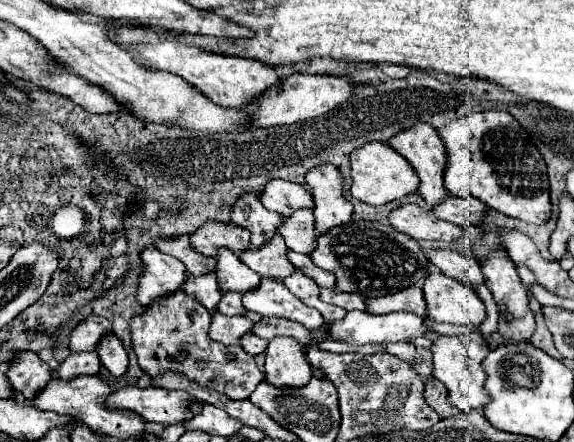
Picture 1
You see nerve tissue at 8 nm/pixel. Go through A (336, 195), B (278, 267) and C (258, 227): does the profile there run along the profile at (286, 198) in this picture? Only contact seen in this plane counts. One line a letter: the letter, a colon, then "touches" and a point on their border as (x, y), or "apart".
A: touches (310, 194)
B: apart
C: touches (267, 208)

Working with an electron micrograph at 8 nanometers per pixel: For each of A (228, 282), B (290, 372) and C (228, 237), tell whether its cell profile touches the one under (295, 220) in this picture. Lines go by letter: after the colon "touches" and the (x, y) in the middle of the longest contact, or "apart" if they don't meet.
A: apart
B: apart
C: apart

